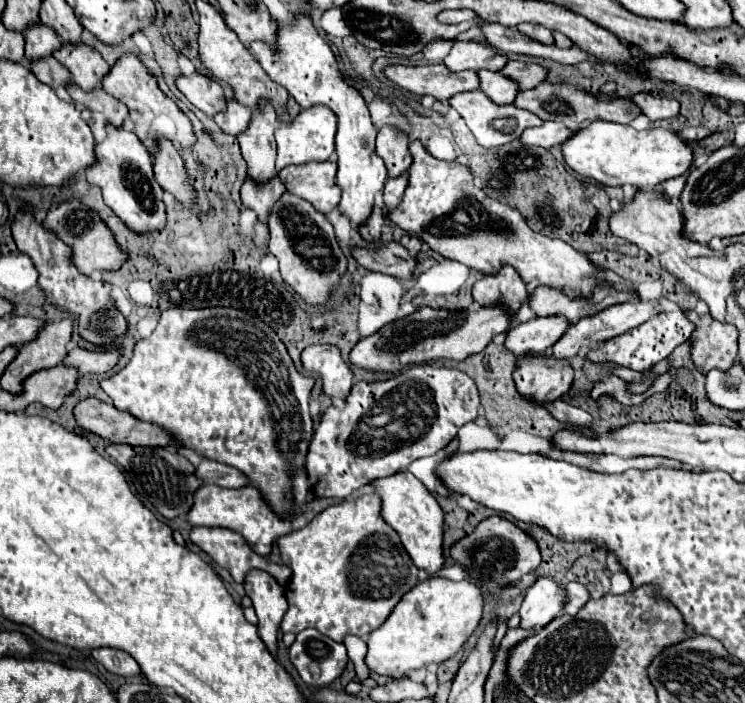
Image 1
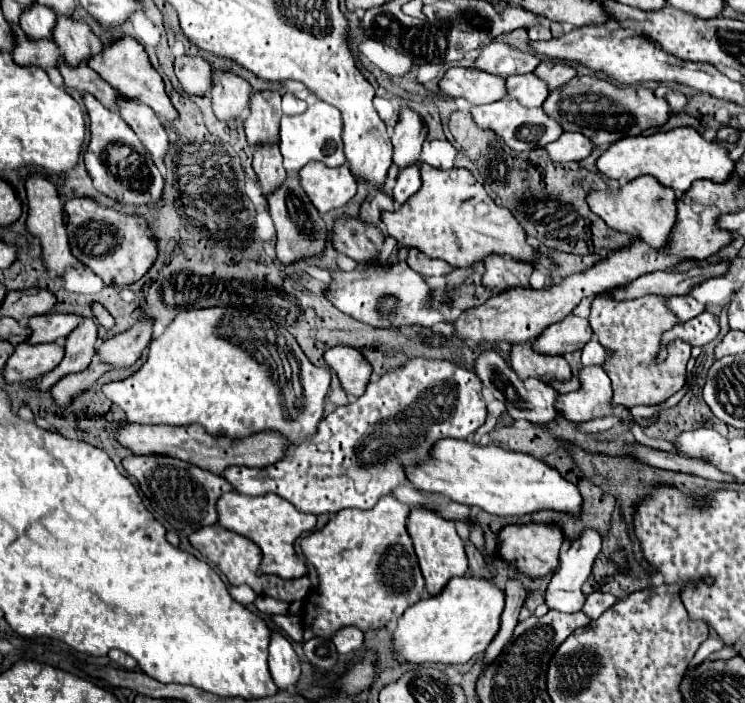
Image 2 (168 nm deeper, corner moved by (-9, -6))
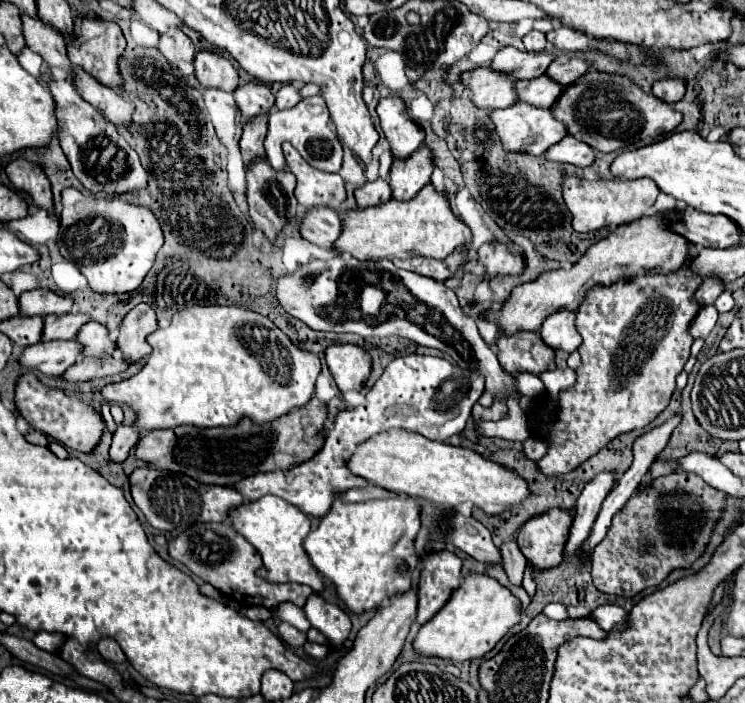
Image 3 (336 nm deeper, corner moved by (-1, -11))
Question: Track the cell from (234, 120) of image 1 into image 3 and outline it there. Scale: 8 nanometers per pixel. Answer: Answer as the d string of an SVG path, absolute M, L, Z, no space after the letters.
M213 52L195 54L195 76L203 88L217 88L223 92L235 92L239 86L237 70L229 60Z

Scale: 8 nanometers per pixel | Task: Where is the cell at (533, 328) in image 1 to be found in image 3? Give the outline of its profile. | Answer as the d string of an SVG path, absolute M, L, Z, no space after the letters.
M559 310L559 312L551 314L543 322L539 336L553 350L575 352L581 344L581 336L575 332L575 312Z

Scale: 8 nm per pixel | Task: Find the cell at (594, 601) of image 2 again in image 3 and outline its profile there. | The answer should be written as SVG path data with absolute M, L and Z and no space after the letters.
M601 604L601 606L597 606L597 608L589 614L589 618L591 618L591 620L597 620L597 624L599 624L605 632L609 632L609 628L613 628L613 626L619 624L619 622L621 622L621 628L625 626L627 612L625 612L621 606L617 606L617 604Z

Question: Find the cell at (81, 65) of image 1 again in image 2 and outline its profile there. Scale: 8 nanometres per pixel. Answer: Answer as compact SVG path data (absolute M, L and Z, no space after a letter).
M57 15L53 39L63 51L63 57L67 59L69 65L87 61L91 55L103 51L103 43L93 35L89 25L69 15Z

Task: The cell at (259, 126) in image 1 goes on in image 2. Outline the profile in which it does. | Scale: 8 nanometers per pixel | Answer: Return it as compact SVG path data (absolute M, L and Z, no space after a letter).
M257 91L249 101L245 133L251 147L277 141L277 123L281 119L281 95L277 91Z

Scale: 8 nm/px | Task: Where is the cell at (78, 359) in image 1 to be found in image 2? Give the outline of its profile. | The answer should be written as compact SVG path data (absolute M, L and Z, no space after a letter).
M145 319L145 321L137 321L131 329L113 335L97 349L99 359L103 363L111 363L113 367L133 365L151 343L151 327L153 321Z

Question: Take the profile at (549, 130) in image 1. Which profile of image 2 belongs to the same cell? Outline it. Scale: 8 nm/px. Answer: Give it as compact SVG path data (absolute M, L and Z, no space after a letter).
M563 133L557 141L545 147L553 161L581 161L591 155L593 143L581 133Z

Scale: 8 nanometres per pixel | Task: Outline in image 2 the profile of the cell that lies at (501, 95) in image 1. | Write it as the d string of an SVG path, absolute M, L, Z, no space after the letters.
M533 73L507 77L509 97L517 99L525 107L541 107L549 97L549 87L545 81L535 77Z

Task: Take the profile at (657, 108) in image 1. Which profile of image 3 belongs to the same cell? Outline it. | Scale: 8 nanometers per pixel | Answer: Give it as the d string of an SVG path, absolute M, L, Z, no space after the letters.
M661 80L653 84L653 96L661 98L667 104L675 104L685 94L685 82L683 80Z

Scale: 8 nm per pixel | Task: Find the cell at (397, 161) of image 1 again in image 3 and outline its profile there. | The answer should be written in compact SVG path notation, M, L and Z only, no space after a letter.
M381 98L377 104L377 114L381 118L381 128L389 140L393 158L405 160L423 144L425 132L409 118L401 98Z

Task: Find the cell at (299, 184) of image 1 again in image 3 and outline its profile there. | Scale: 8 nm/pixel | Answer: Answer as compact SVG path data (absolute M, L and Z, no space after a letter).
M289 142L283 144L283 150L287 158L287 168L297 176L295 198L303 208L309 210L313 206L327 206L331 200L343 202L347 198L345 184L339 174L315 170L299 156L299 152L293 150Z

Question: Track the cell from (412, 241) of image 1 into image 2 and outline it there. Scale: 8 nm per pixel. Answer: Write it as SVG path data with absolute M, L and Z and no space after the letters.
M409 249L409 255L407 255L407 265L421 273L421 275L447 275L451 271L451 265L441 261L441 259L431 259L427 255L421 255L419 251L413 251Z

